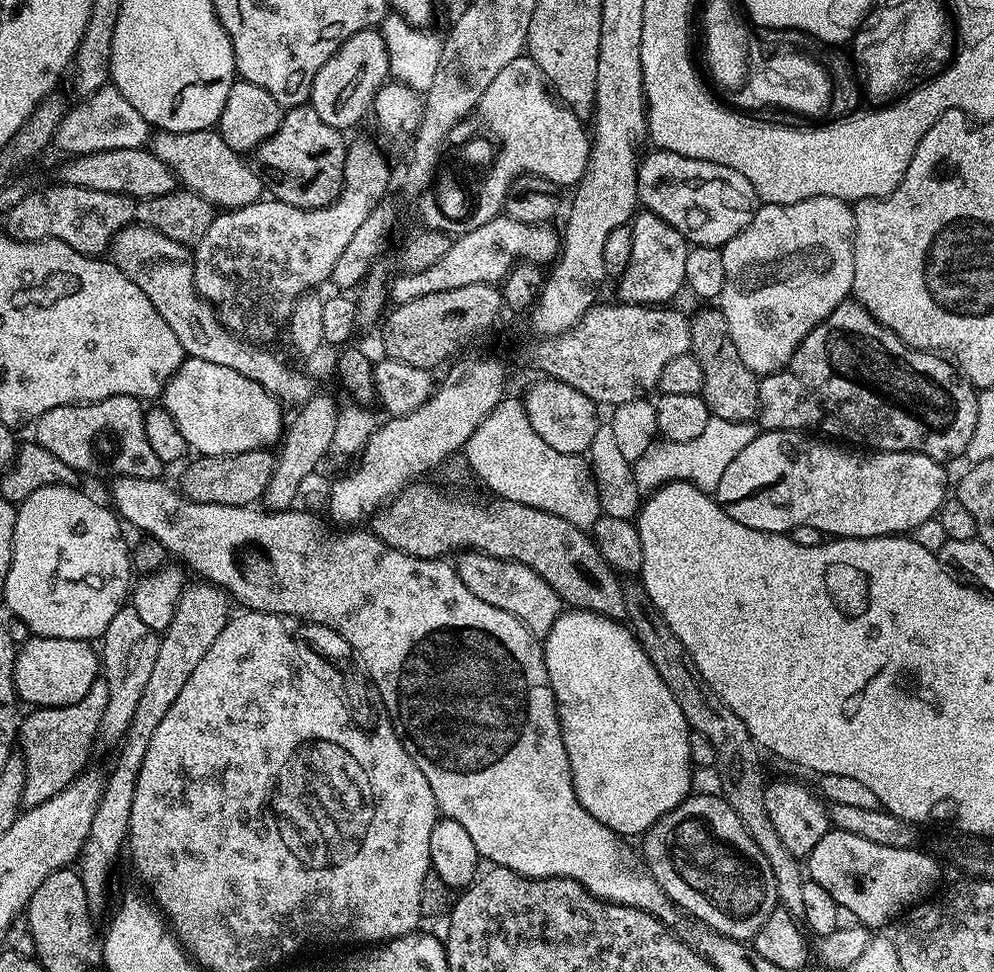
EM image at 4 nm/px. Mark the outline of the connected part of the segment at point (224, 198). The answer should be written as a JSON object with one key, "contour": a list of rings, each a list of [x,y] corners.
{"contour":[[[216,130],[206,132],[157,131],[151,139],[150,150],[155,156],[162,158],[162,162],[166,162],[171,166],[179,181],[187,188],[187,191],[197,192],[202,198],[206,198],[206,202],[219,206],[221,209],[231,210],[242,206],[250,206],[265,195],[266,184],[261,173],[249,161],[248,165],[243,160],[245,157],[239,151],[231,149]]]}

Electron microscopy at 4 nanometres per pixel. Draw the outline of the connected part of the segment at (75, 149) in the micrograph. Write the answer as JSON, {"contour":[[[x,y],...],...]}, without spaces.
{"contour":[[[107,84],[78,103],[80,103],[78,106],[65,111],[54,138],[55,147],[66,152],[65,155],[141,148],[149,143],[152,136],[151,125],[142,118],[142,114],[139,114],[138,110],[130,105],[130,102],[122,96],[115,85]]]}

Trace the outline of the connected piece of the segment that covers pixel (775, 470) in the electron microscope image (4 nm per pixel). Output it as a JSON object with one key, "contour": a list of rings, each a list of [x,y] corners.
{"contour":[[[761,431],[726,466],[722,482],[714,489],[714,498],[720,506],[742,526],[763,532],[790,534],[798,526],[814,526],[822,534],[832,538],[870,538],[911,533],[922,522],[933,519],[944,505],[944,468],[941,461],[917,452],[865,451],[865,456],[847,452],[839,443],[825,442],[803,432]]]}

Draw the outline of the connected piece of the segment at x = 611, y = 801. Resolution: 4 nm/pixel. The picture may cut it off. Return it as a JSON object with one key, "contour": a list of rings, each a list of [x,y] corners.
{"contour":[[[564,610],[561,611],[548,635],[543,637],[542,647],[548,677],[556,695],[556,706],[560,714],[560,729],[566,752],[570,758],[570,770],[572,771],[572,781],[575,784],[576,797],[582,802],[582,806],[586,806],[586,810],[590,814],[594,814],[594,818],[598,818],[598,822],[602,822],[602,826],[614,830],[617,836],[621,838],[643,837],[644,833],[653,828],[663,816],[670,814],[682,801],[687,800],[693,791],[692,772],[694,773],[694,765],[688,741],[690,729],[682,714],[682,706],[678,706],[674,694],[670,694],[670,686],[666,686],[666,682],[662,682],[662,678],[658,678],[658,670],[654,670],[650,658],[646,658],[639,640],[636,639],[635,632],[621,621],[611,620],[609,616],[599,616],[593,612]]]}

